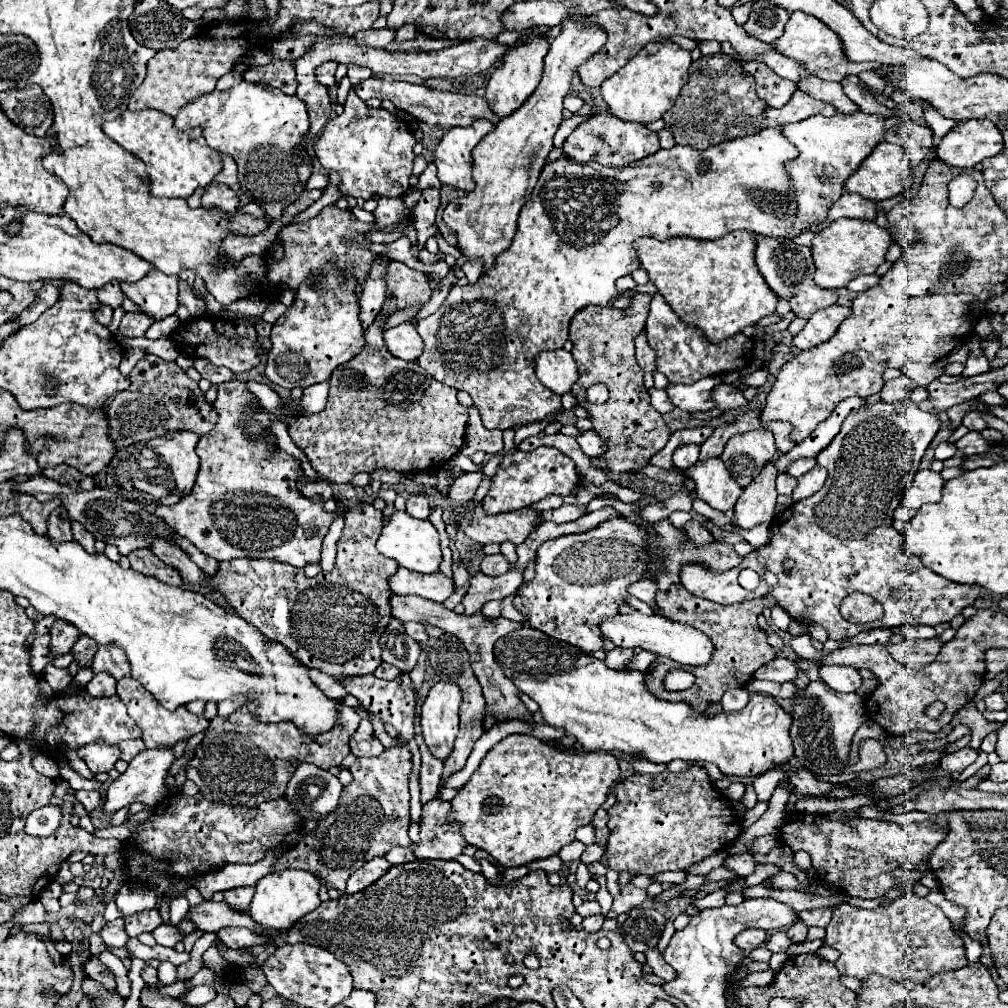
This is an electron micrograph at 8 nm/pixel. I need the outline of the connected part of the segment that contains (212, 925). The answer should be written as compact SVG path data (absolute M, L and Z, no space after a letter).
M226 900L222 902L204 902L196 908L190 908L190 912L186 914L186 918L190 918L198 930L204 930L204 932L218 932L220 928L250 928L250 930L256 930L260 928L250 912L240 912L240 910L234 910L228 906Z

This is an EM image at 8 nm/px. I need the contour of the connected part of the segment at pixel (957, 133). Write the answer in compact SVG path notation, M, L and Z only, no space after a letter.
M964 120L960 124L956 124L938 144L936 148L936 156L946 162L948 166L956 166L956 168L974 168L976 164L980 164L984 158L990 158L998 152L1004 150L1004 140L1000 130L990 122L990 120Z

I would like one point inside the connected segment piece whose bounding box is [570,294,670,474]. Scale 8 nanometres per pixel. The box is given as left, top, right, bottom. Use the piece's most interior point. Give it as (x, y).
(603, 336)

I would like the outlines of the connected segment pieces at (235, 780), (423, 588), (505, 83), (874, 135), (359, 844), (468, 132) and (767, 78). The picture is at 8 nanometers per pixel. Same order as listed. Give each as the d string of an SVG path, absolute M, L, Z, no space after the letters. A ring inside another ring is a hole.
M250 702L226 718L212 718L204 740L198 744L192 760L186 764L186 778L200 788L206 800L232 806L256 806L266 800L282 798L286 784L296 770L292 760L310 762L324 770L340 766L344 756L350 752L348 740L360 722L354 708L338 704L338 720L332 730L312 736L296 728L292 722L264 724L258 720L256 708L256 702Z
M398 568L398 572L388 578L388 586L394 594L416 594L434 602L444 602L454 592L452 578L442 572L428 576L406 568Z
M530 28L528 36L520 38L516 46L508 48L508 52L502 56L502 64L494 70L486 86L486 100L500 118L520 108L522 102L536 90L542 78L542 60L548 54L548 48L550 48L550 42L546 40L546 34L540 34L534 28Z
M856 112L856 114L834 114L830 118L816 114L802 122L784 124L780 130L798 150L798 156L786 164L786 172L792 182L796 200L796 220L794 220L796 228L802 230L814 222L822 222L834 200L842 196L844 182L848 180L848 176L876 148L876 144L884 140L884 132L906 120L908 120L906 116L882 118L878 114Z
M404 746L386 748L376 758L358 758L350 768L354 780L352 784L344 786L344 796L336 812L330 812L324 820L320 820L310 836L304 836L298 846L290 848L284 854L284 868L308 870L322 878L328 888L332 886L340 894L346 894L346 880L356 868L360 868L360 864L372 860L374 856L384 856L392 846L410 848L410 770L410 750ZM384 798L394 798L394 806L384 802Z
M476 120L466 128L450 128L434 150L438 180L442 184L460 188L464 192L474 190L472 180L472 150L494 128L490 120Z
M744 62L744 72L756 78L758 96L772 108L782 108L798 90L796 82L776 76L764 62Z

